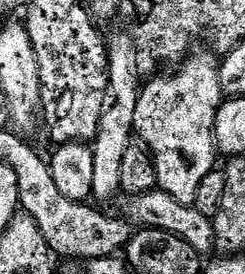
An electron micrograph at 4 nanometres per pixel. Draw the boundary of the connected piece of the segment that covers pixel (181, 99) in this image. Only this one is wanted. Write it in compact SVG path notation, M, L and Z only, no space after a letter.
M196 51L188 55L174 69L176 72L172 76L159 76L156 80L151 80L148 84L146 81L142 85L134 125L138 139L147 146L154 159L158 187L172 195L173 198L179 199L181 203L189 205L196 203L195 199L198 198L199 191L202 190L203 183L207 180L207 175L215 168L215 156L217 157L215 119L225 99L219 77L220 57L214 51L206 51L199 53Z

